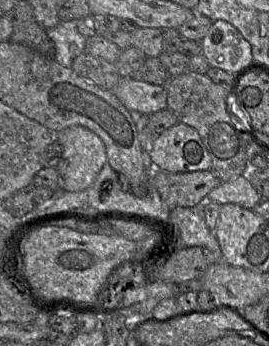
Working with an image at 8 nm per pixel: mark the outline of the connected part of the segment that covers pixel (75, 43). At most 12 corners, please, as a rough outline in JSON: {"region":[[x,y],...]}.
{"region":[[77,20],[60,21],[46,32],[53,59],[72,68],[87,40]]}

